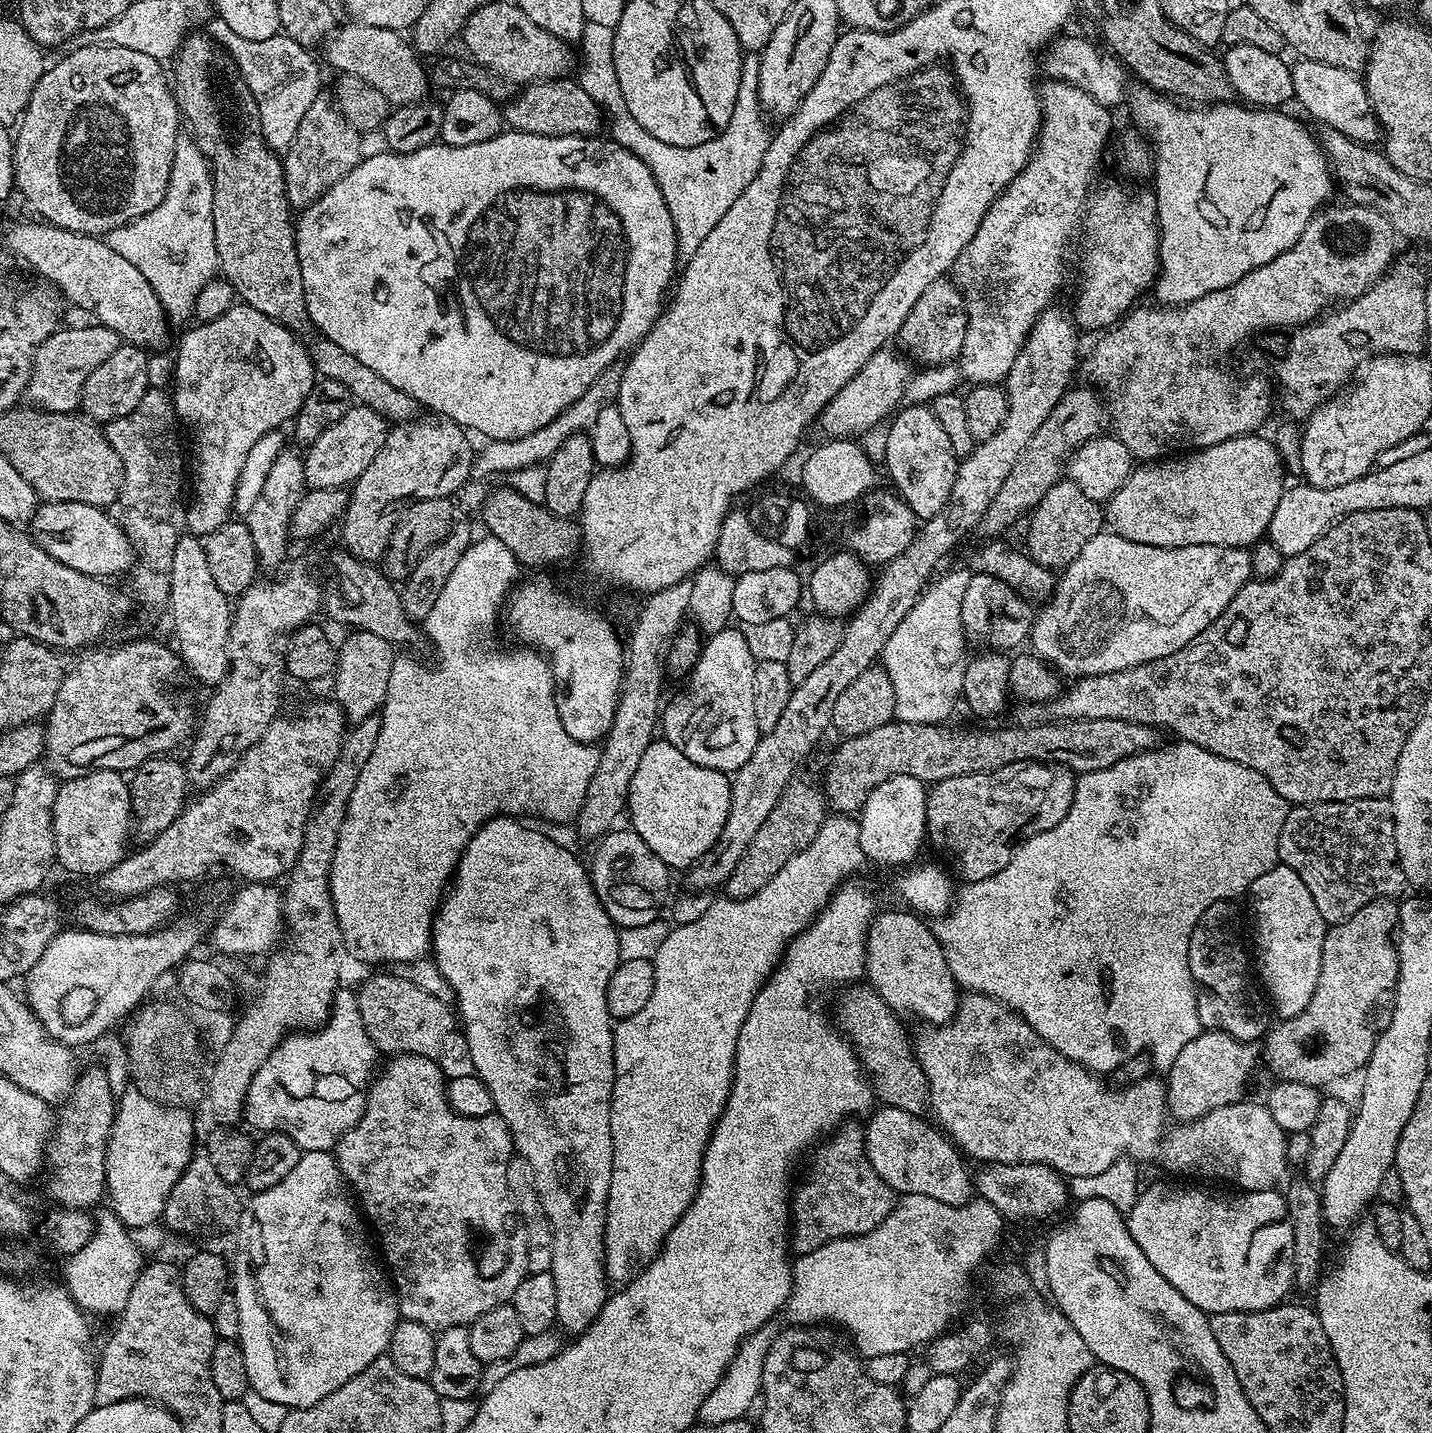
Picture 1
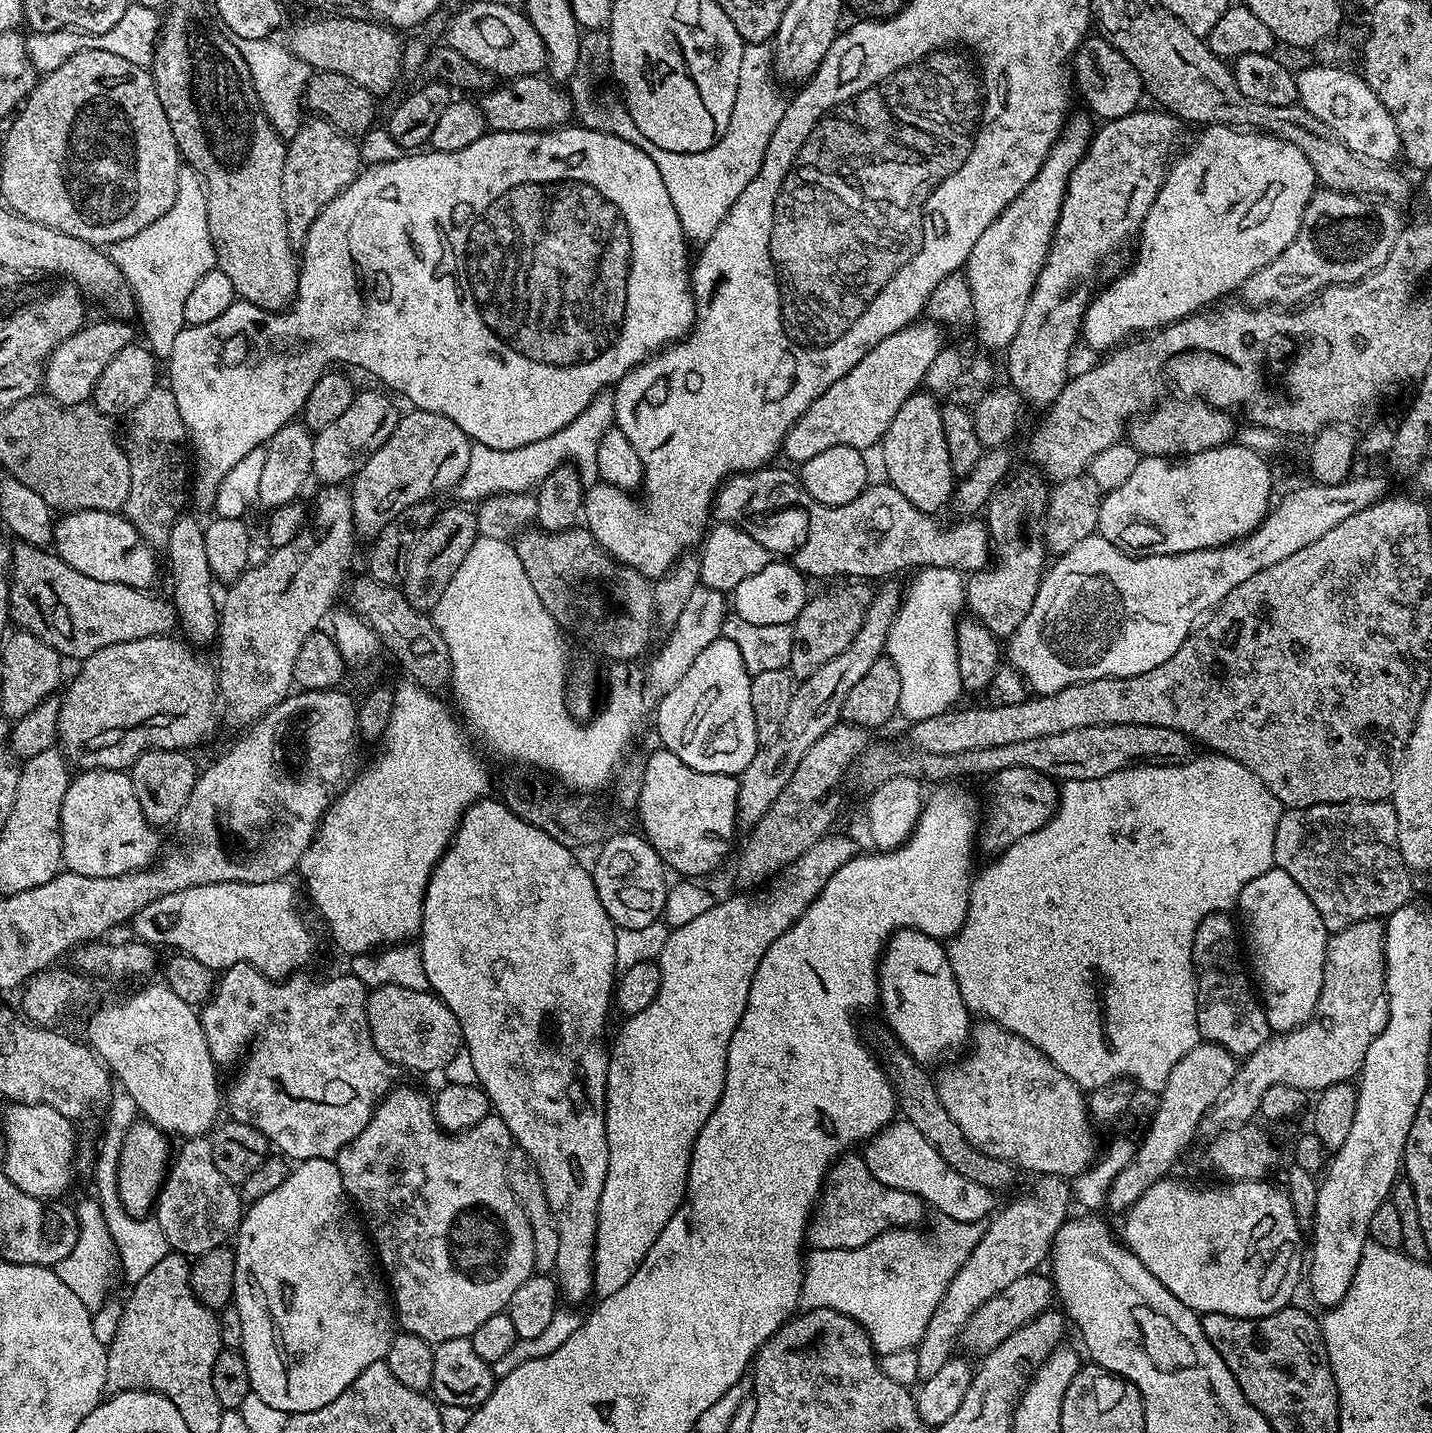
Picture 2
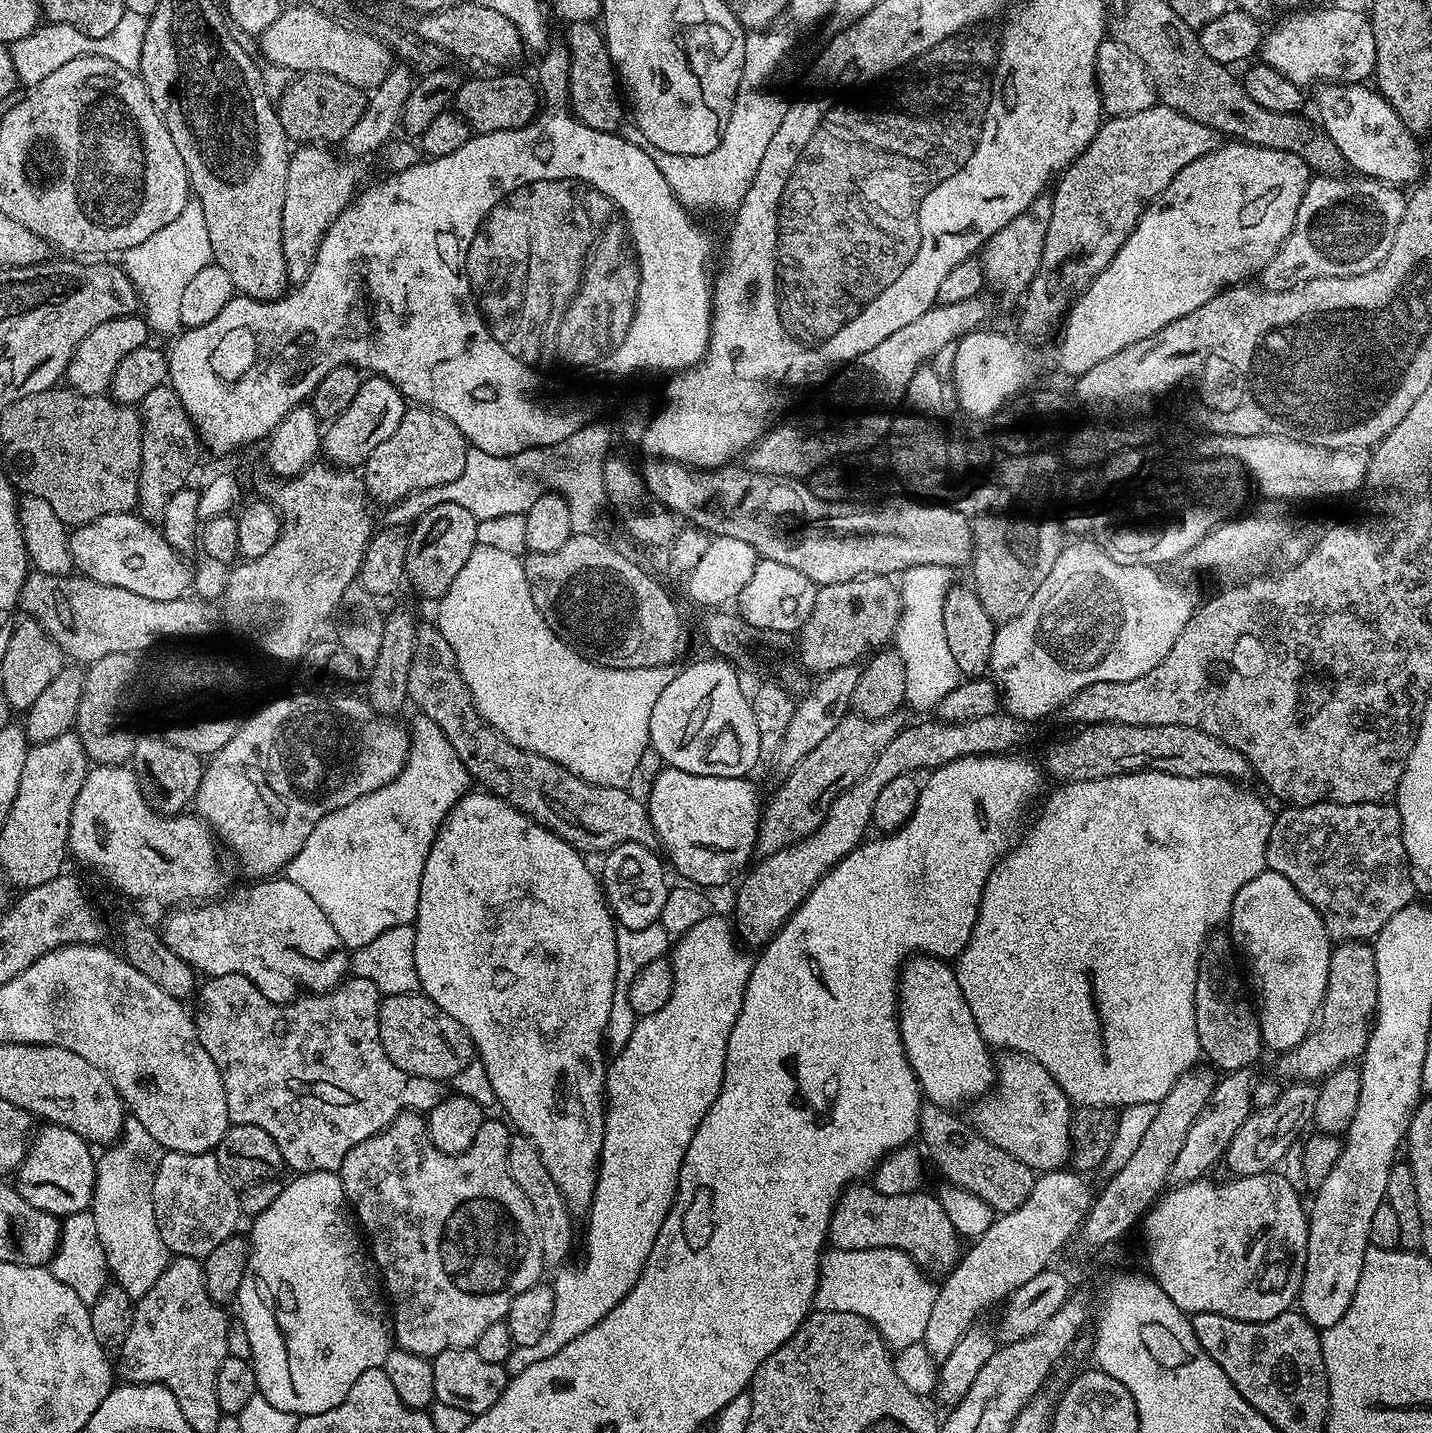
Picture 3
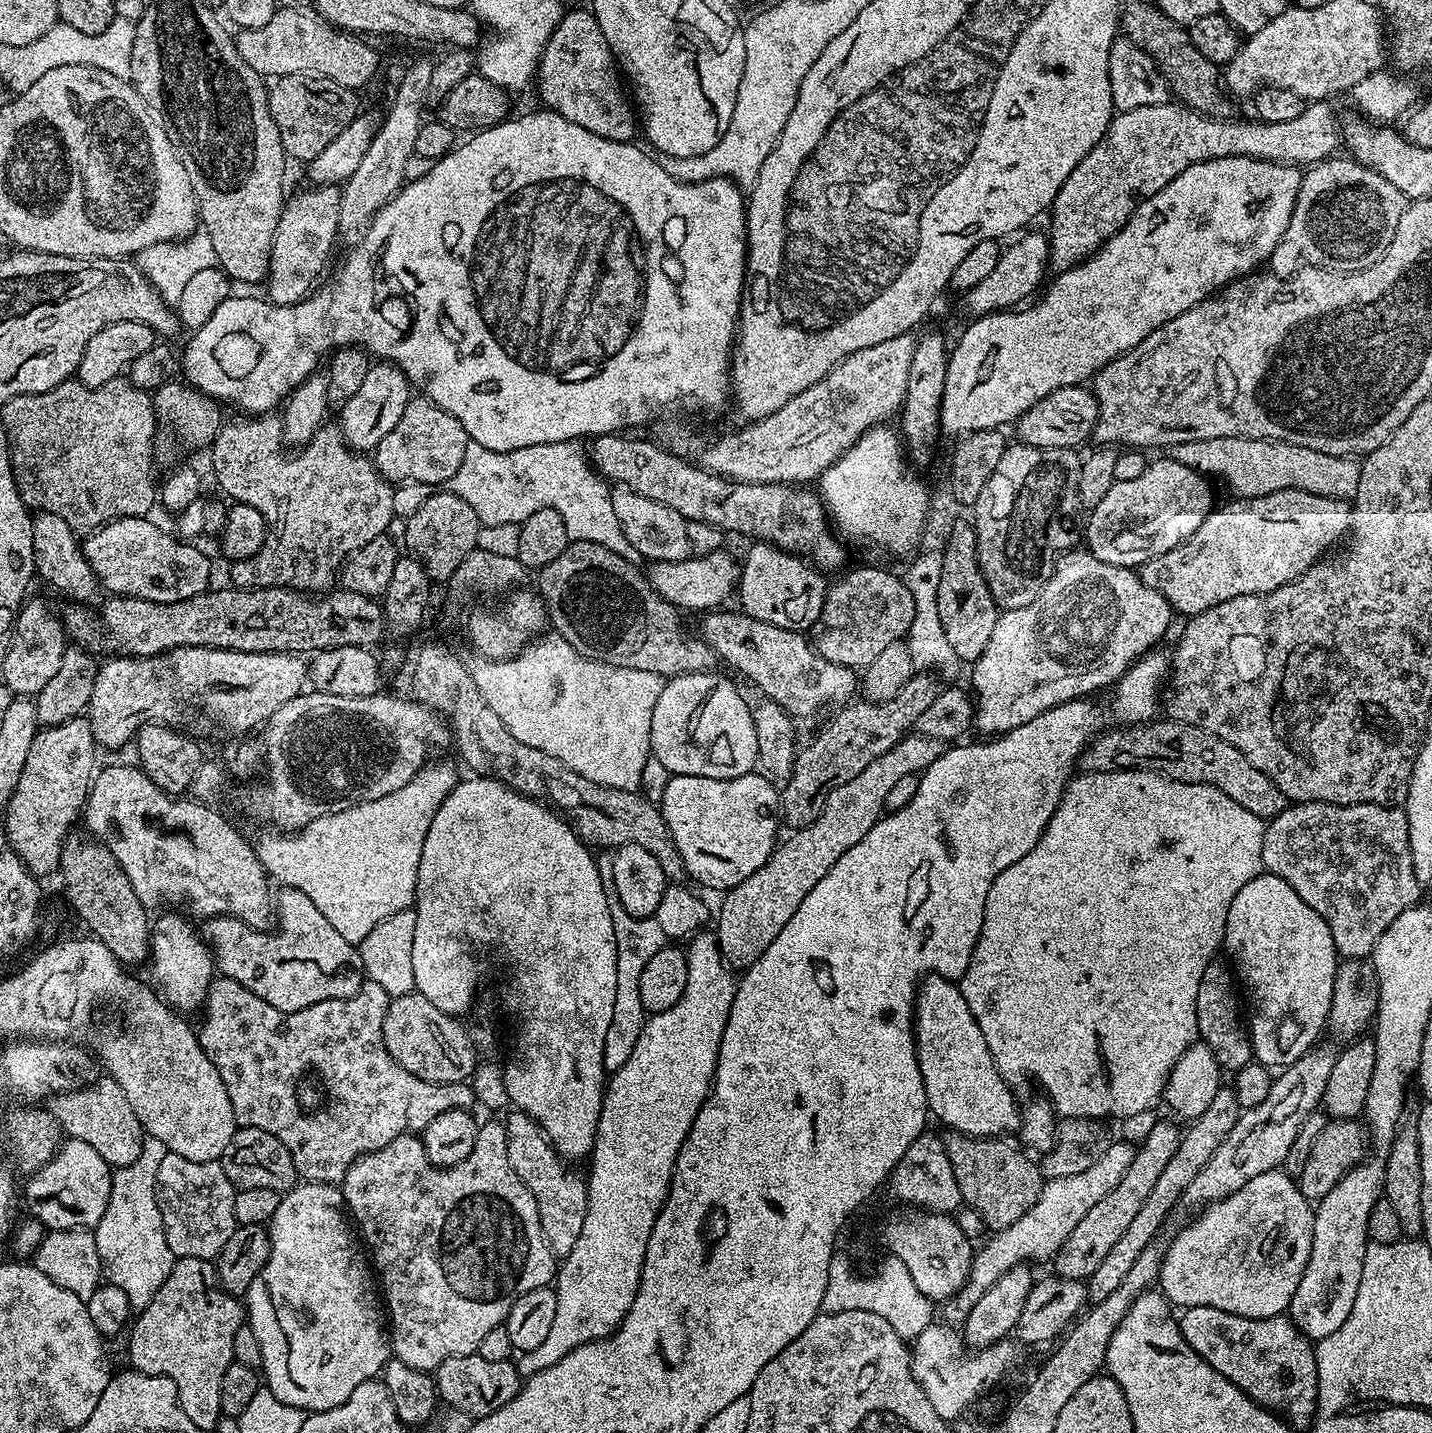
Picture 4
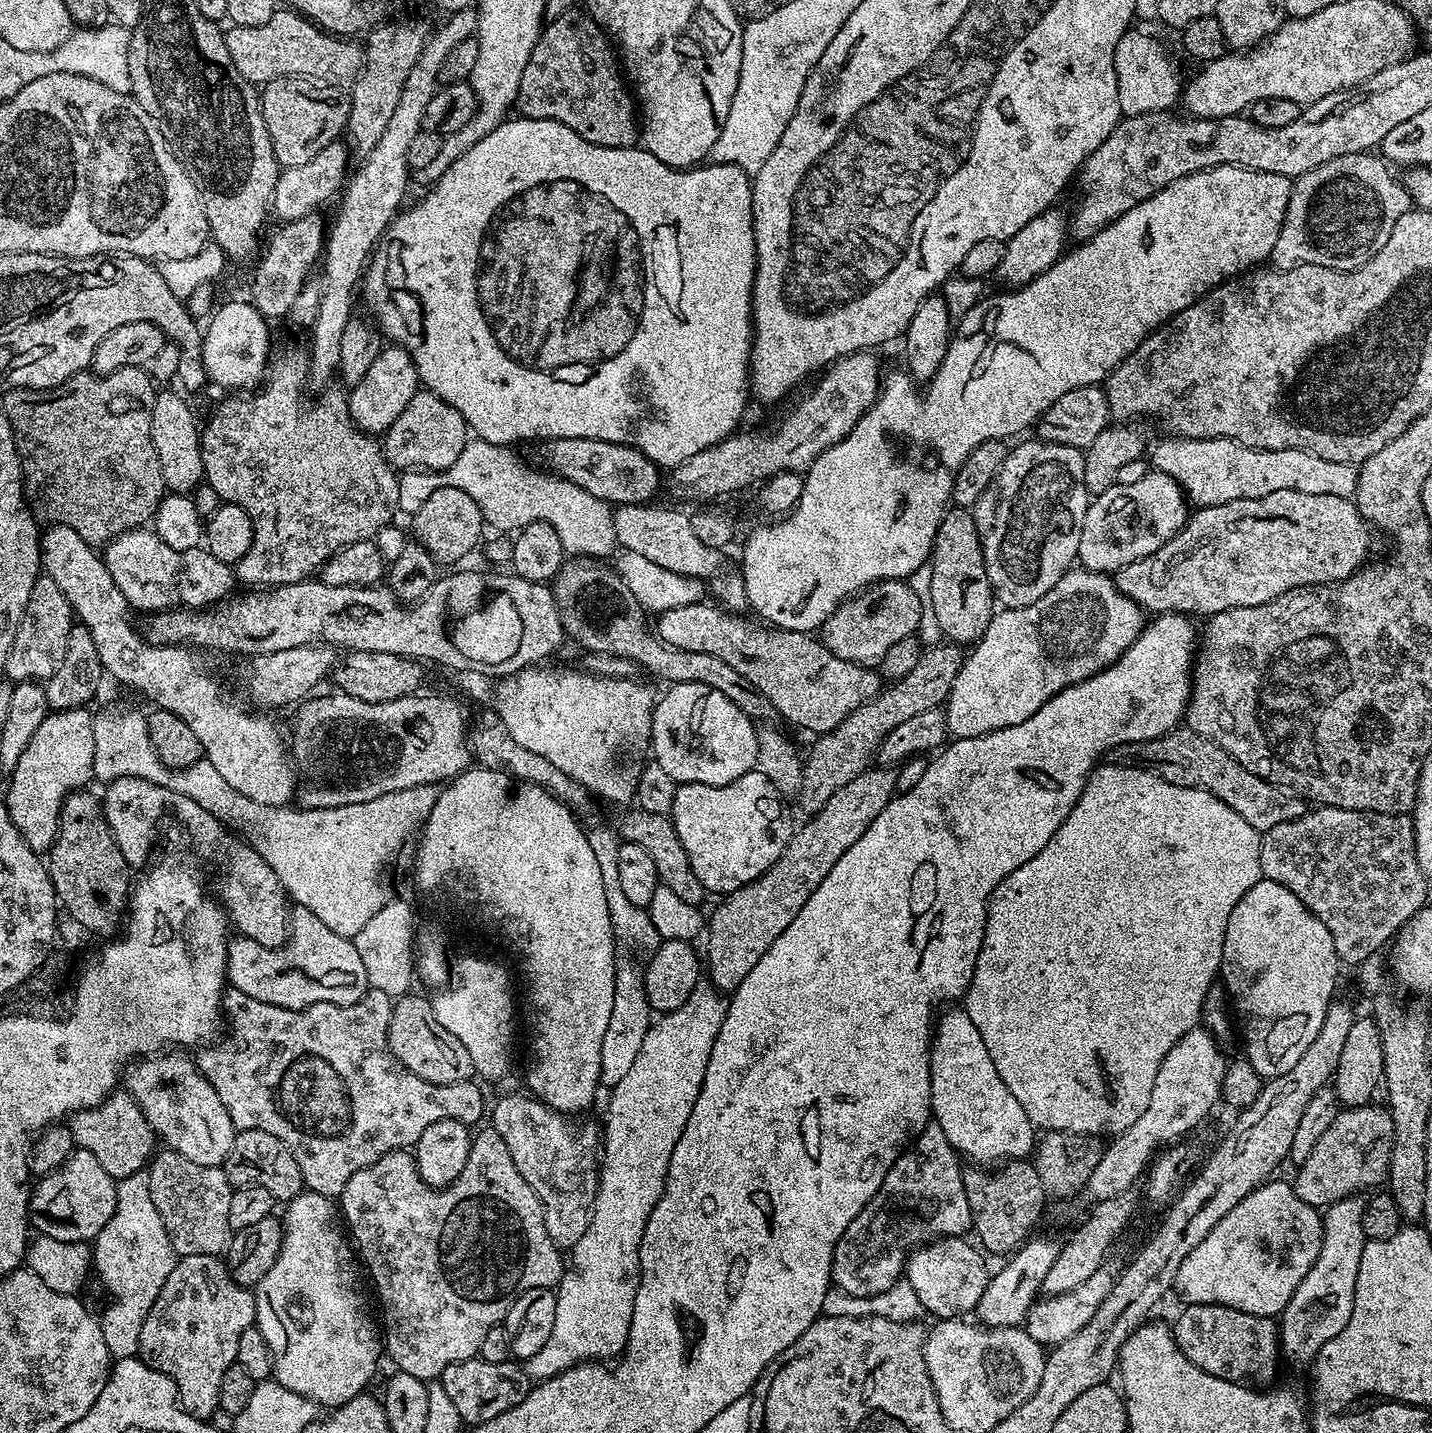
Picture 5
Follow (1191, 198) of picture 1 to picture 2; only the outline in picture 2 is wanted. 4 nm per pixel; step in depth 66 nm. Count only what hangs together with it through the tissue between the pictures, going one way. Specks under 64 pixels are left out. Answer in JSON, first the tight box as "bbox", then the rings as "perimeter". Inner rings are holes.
{"bbox":[1082,124,1318,349],"perimeter":[[[1209,124],[1201,127],[1197,132],[1200,133],[1197,134],[1196,141],[1185,150],[1184,157],[1181,160],[1173,159],[1168,173],[1164,175],[1164,181],[1158,190],[1158,198],[1154,202],[1154,206],[1150,206],[1144,219],[1144,225],[1140,227],[1138,233],[1140,249],[1136,252],[1136,261],[1133,262],[1132,269],[1122,273],[1109,288],[1104,288],[1101,292],[1099,289],[1091,297],[1088,309],[1084,312],[1082,340],[1083,343],[1085,340],[1092,348],[1115,349],[1121,341],[1133,334],[1147,334],[1155,329],[1163,328],[1165,324],[1172,324],[1175,320],[1185,320],[1186,317],[1215,305],[1217,303],[1215,300],[1219,296],[1228,296],[1235,288],[1236,291],[1243,289],[1246,278],[1250,278],[1250,274],[1262,270],[1262,266],[1274,262],[1274,258],[1278,258],[1278,254],[1282,254],[1282,250],[1286,250],[1286,246],[1290,246],[1290,242],[1294,242],[1294,238],[1302,226],[1302,214],[1306,210],[1310,198],[1318,190],[1318,181],[1314,174],[1314,166],[1310,166],[1310,158],[1306,158],[1306,154],[1302,154],[1302,150],[1298,150],[1298,146],[1287,144],[1285,140],[1280,140],[1277,136],[1251,130],[1241,131],[1238,128],[1229,128],[1226,124]]]}

